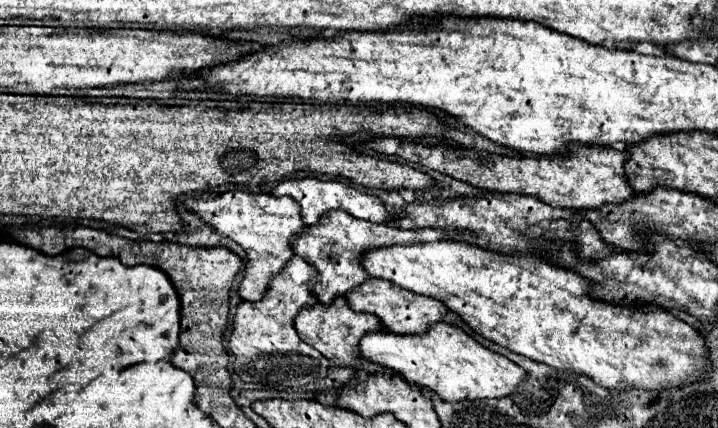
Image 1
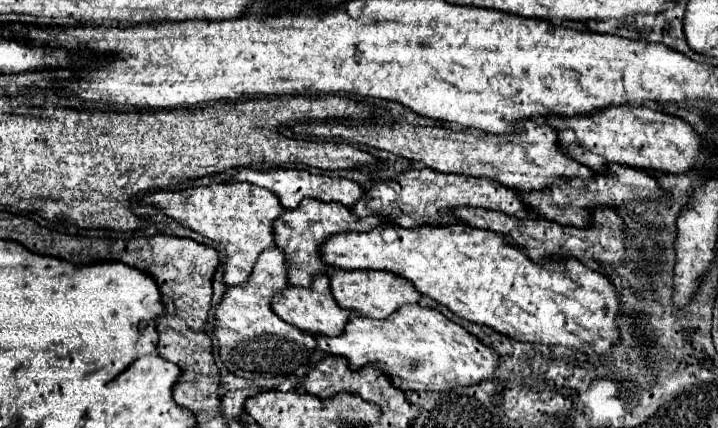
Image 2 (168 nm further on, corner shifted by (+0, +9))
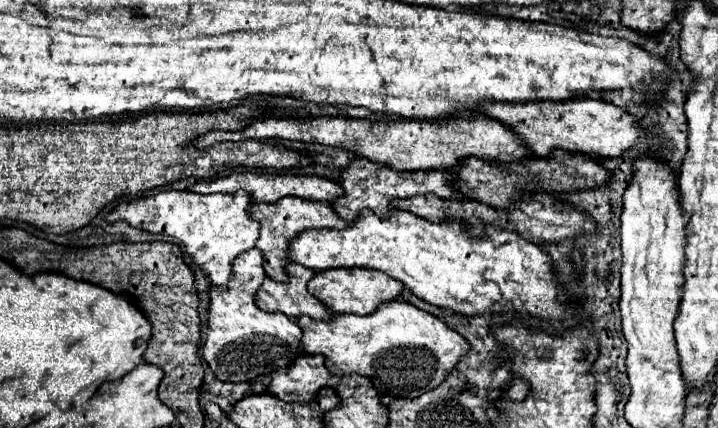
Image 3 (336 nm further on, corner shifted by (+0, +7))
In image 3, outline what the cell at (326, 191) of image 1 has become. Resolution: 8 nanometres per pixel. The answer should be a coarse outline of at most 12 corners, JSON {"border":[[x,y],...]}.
{"border":[[236,173],[186,187],[274,203],[282,197],[332,203],[340,185],[318,175]]}

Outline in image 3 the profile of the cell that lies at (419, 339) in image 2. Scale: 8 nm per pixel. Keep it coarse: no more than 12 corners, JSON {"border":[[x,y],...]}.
{"border":[[406,301],[302,315],[300,345],[384,397],[436,389],[464,337]]}

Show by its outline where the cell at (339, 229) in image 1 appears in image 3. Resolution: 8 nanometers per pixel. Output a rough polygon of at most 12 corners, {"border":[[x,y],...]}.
{"border":[[324,201],[252,203],[264,273],[286,281],[286,247],[304,229],[344,229]]}

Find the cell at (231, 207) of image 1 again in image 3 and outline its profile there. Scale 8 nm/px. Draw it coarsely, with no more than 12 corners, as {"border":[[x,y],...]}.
{"border":[[162,191],[106,221],[178,239],[212,285],[254,247],[252,199]]}

